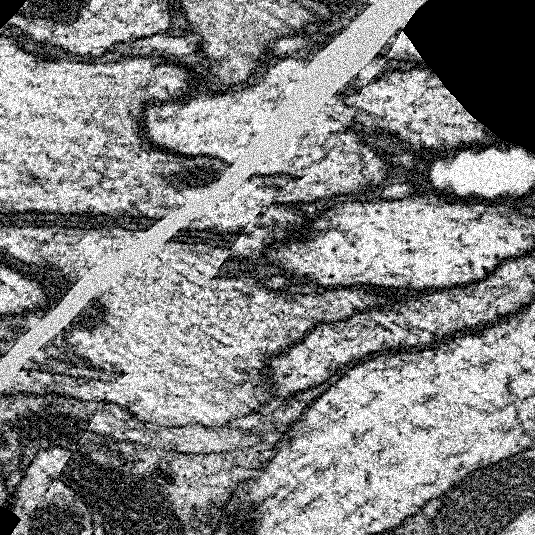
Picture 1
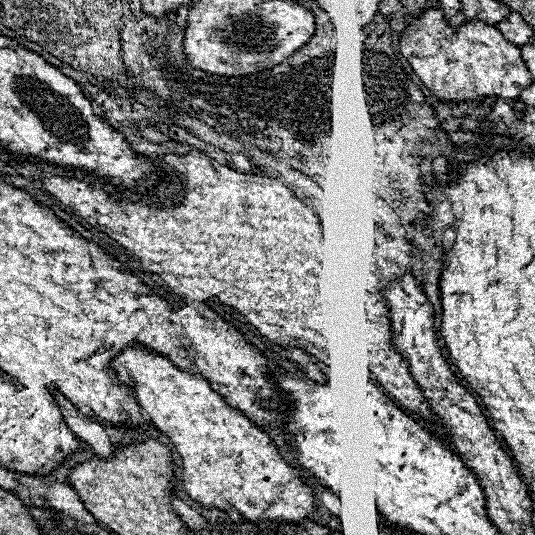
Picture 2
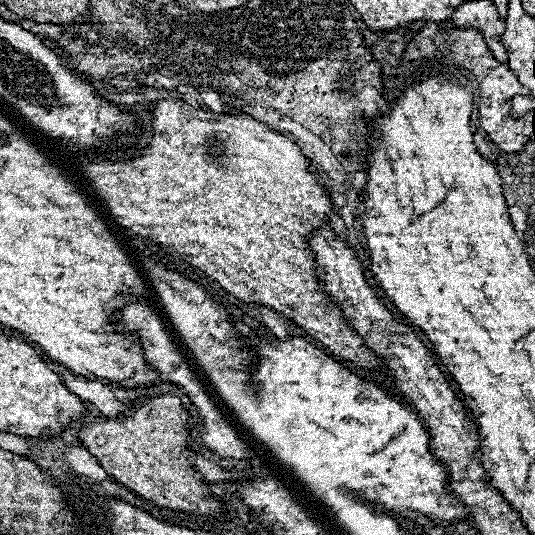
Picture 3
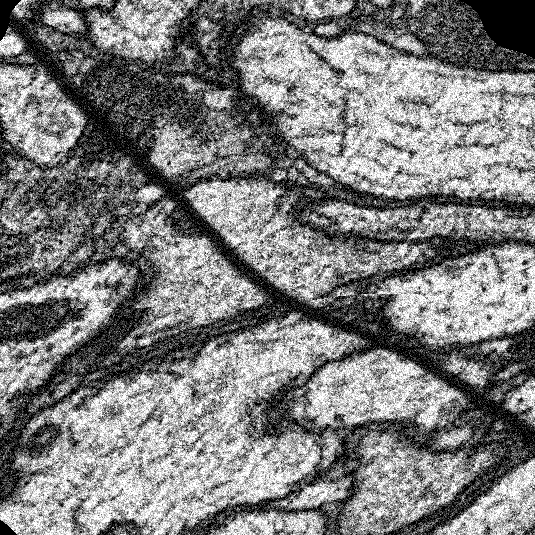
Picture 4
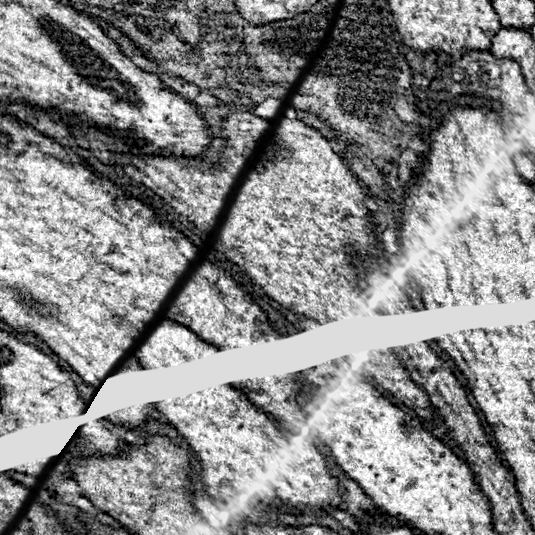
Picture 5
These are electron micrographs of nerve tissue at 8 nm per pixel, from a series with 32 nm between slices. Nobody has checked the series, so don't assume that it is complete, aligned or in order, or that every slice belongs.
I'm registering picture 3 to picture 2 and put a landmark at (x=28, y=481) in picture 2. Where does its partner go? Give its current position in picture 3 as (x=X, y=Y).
(x=33, y=442)

